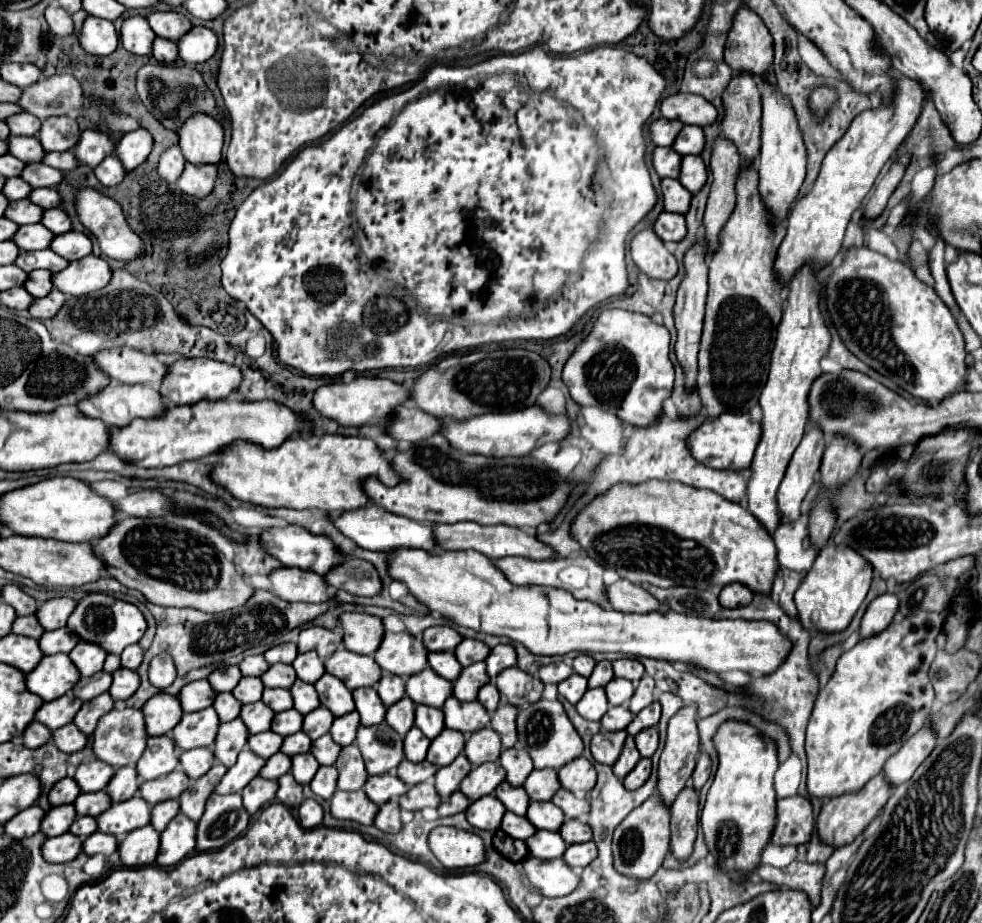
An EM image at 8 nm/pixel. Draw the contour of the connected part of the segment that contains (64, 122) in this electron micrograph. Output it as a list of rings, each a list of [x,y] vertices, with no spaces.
[[[54,116],[42,122],[42,130],[38,134],[40,144],[46,152],[66,152],[76,146],[80,138],[80,128],[76,118],[70,116]]]

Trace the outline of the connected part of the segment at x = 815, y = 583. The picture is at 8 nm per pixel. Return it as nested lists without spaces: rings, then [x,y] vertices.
[[[828,542],[816,556],[812,568],[808,570],[804,582],[798,586],[794,596],[798,618],[804,628],[812,628],[812,624],[816,624],[824,632],[844,630],[860,608],[862,600],[866,598],[872,576],[872,564],[866,558],[860,558],[856,550],[852,550],[850,546],[836,546],[834,542]]]

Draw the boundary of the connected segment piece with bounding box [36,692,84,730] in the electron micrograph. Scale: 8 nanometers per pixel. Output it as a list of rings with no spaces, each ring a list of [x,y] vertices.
[[[68,692],[62,698],[44,702],[44,706],[36,712],[36,720],[40,724],[48,726],[50,730],[58,730],[60,726],[66,726],[74,720],[74,716],[78,714],[82,704],[84,702],[80,698],[76,698],[72,692]]]

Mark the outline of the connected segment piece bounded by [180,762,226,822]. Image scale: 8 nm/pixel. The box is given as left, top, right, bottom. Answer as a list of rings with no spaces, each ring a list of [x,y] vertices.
[[[218,762],[208,770],[208,774],[194,780],[192,786],[180,796],[180,810],[190,820],[194,820],[194,822],[200,820],[200,816],[204,814],[204,804],[206,804],[208,796],[214,792],[214,788],[218,786],[218,782],[222,780],[224,774],[226,774],[226,766]]]

